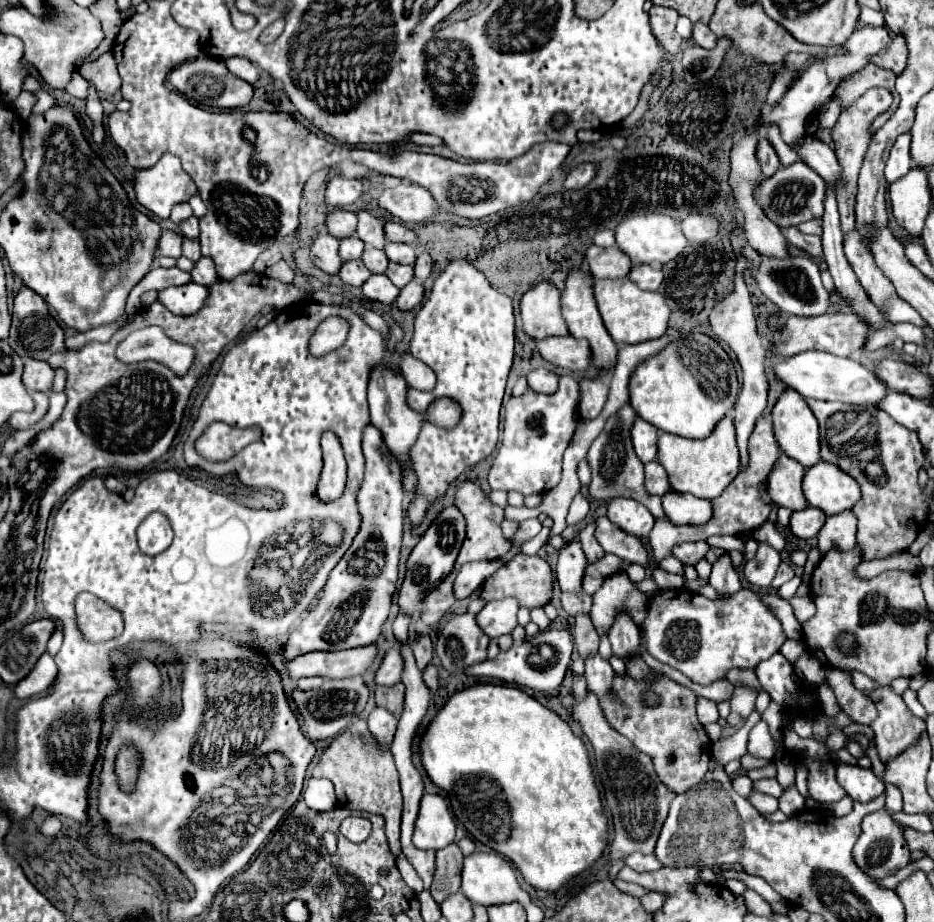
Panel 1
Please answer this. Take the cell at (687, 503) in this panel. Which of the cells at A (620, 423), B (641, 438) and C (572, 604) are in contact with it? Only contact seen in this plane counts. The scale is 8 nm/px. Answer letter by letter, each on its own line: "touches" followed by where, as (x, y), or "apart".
A: touches (663, 508)
B: apart
C: apart

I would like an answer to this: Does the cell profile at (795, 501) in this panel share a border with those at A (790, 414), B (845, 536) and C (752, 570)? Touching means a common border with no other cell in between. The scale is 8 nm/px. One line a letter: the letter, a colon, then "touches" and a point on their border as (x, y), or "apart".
A: touches (795, 460)
B: apart
C: apart

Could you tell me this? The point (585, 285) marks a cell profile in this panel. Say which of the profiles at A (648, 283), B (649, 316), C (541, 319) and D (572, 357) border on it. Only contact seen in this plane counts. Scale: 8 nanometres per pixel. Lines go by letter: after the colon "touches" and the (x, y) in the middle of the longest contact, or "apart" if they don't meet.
A: apart
B: touches (601, 315)
C: touches (562, 314)
D: touches (588, 343)

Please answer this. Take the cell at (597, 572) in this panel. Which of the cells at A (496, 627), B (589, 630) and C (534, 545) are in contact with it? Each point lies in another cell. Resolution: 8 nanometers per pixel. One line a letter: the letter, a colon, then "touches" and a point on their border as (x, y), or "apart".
A: apart
B: apart
C: apart

